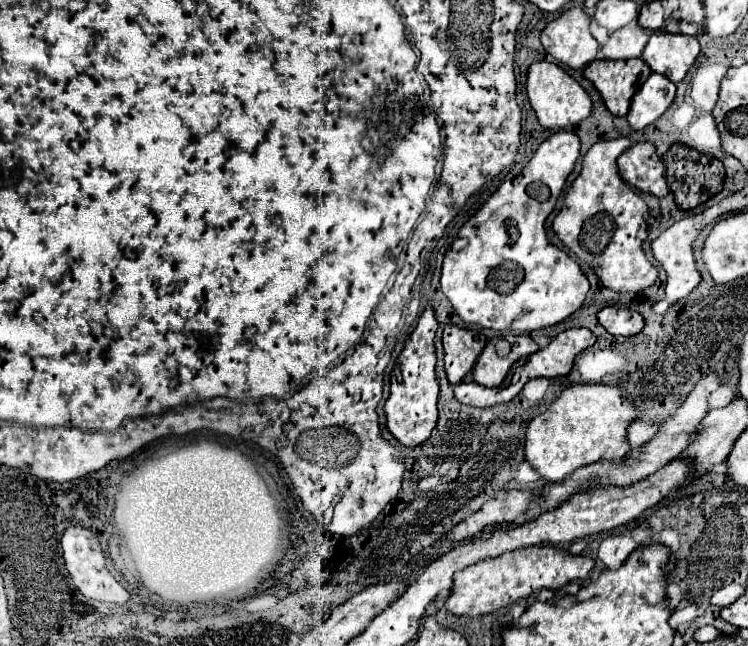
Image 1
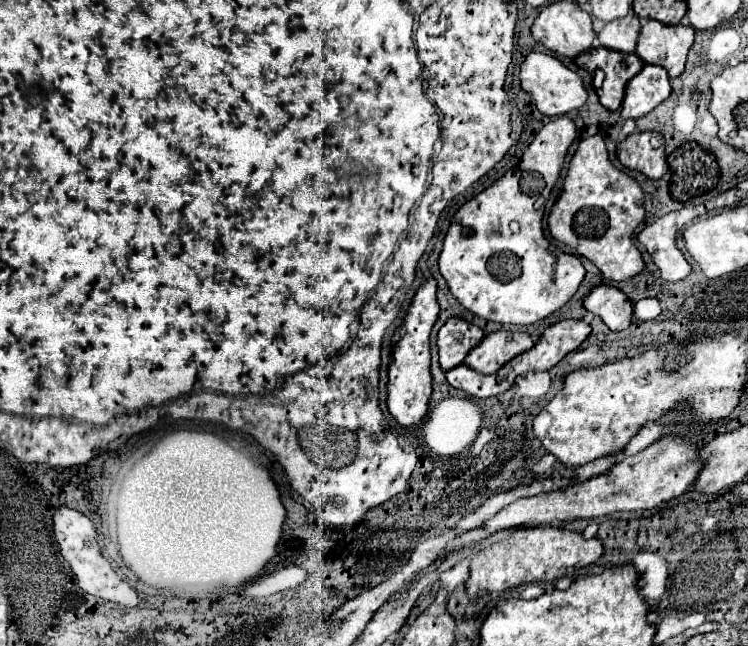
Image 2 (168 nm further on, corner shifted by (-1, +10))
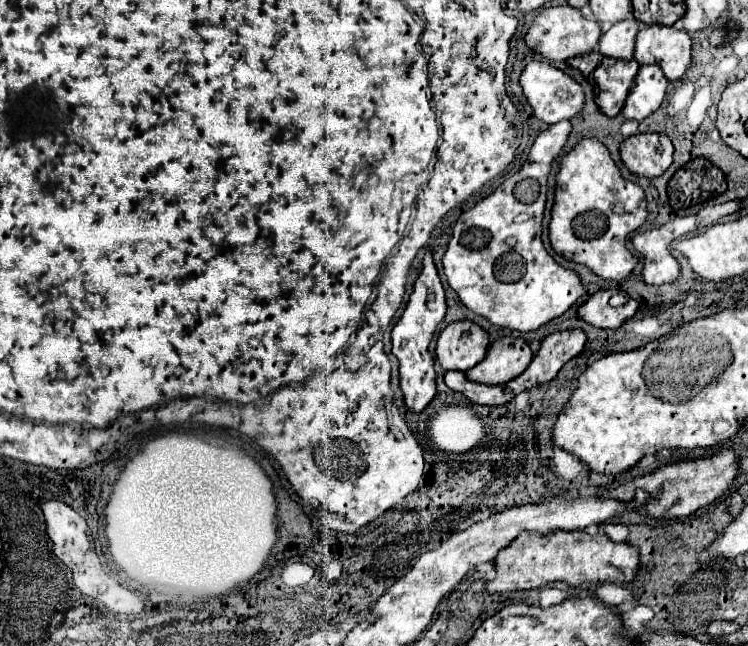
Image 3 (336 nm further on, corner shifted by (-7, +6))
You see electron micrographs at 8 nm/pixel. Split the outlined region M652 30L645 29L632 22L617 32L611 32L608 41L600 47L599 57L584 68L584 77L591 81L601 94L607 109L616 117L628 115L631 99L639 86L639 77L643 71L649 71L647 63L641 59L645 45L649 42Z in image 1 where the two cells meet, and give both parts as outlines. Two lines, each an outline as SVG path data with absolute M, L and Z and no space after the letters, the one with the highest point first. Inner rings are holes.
M632 22L617 32L611 32L608 41L600 47L599 57L609 60L641 58L652 30Z
M598 57L584 68L584 77L601 94L607 109L616 117L628 115L631 99L639 86L639 77L649 65L644 59L609 60Z

